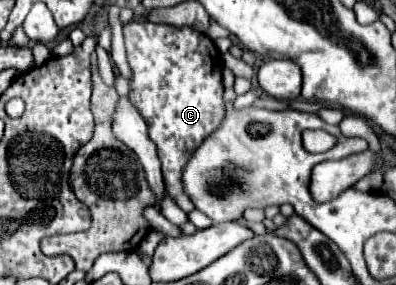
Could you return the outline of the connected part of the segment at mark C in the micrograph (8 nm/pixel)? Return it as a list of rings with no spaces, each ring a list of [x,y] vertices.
[[[129,22],[123,26],[127,60],[133,70],[129,100],[149,126],[149,136],[157,144],[163,164],[163,178],[171,198],[185,210],[193,212],[185,190],[181,190],[181,170],[189,154],[217,130],[225,118],[221,54],[213,40],[193,28],[175,28],[169,24]]]

